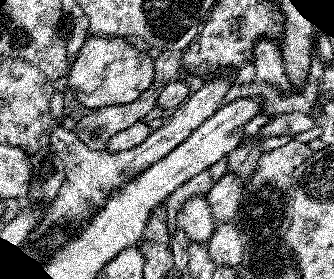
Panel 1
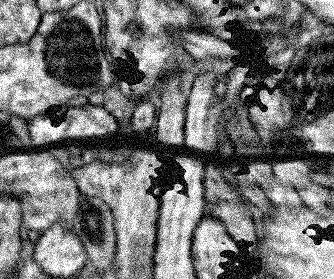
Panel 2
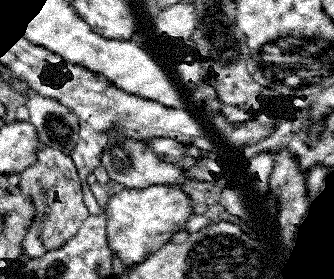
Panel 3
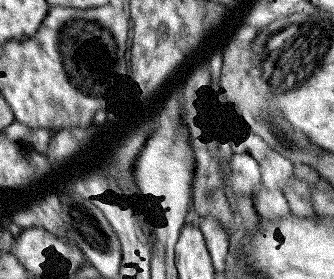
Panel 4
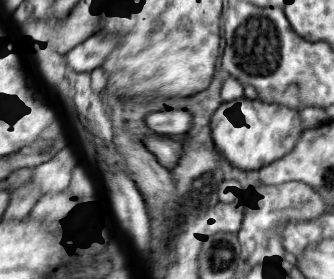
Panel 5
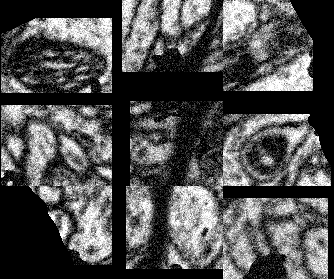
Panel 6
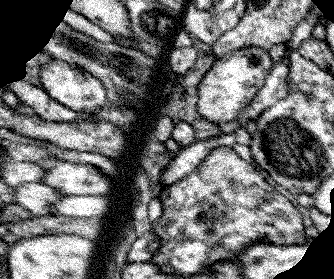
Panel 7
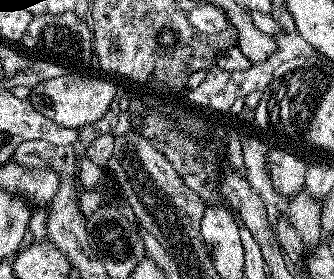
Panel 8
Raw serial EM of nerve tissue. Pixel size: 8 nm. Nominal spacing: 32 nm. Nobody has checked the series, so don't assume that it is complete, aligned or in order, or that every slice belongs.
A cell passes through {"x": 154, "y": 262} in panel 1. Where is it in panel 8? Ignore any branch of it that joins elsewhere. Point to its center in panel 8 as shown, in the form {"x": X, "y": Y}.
{"x": 254, "y": 267}

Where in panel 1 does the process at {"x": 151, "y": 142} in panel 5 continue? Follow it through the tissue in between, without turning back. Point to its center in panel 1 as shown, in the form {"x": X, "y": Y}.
{"x": 136, "y": 135}

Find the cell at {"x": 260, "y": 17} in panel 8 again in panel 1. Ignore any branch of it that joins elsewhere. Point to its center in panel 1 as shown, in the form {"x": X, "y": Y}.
{"x": 323, "y": 45}

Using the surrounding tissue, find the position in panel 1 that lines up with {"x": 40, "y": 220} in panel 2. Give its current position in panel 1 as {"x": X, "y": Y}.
{"x": 0, "y": 135}

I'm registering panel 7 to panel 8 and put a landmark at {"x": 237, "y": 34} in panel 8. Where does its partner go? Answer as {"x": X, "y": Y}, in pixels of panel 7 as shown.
{"x": 155, "y": 272}

